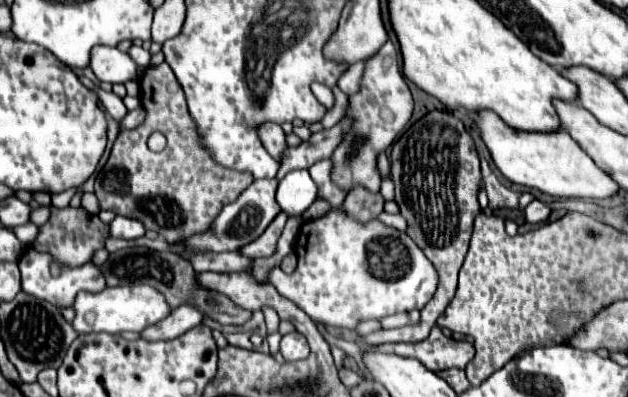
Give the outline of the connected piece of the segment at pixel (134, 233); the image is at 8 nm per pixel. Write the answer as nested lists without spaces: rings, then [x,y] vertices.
[[[117,215],[109,223],[109,233],[111,233],[111,237],[117,237],[117,239],[137,239],[137,237],[145,235],[145,227],[139,221]]]

